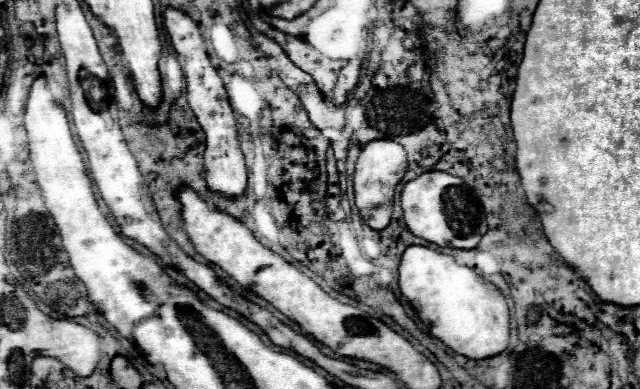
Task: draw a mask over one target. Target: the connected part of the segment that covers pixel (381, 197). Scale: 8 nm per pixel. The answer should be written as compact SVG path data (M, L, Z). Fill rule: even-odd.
M372 140L362 148L354 172L354 196L356 196L356 206L370 228L384 230L390 224L394 188L404 178L406 170L408 170L406 152L400 144L392 140Z

